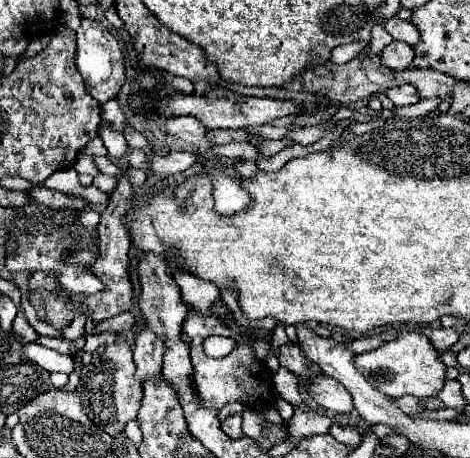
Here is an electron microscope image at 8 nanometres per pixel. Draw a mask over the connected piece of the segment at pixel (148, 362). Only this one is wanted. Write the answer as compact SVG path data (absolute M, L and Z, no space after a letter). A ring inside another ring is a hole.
M143 328L137 336L135 350L133 350L133 360L137 364L135 376L141 384L145 384L147 380L159 380L163 352L165 346L159 340L159 336L155 336L149 328Z

